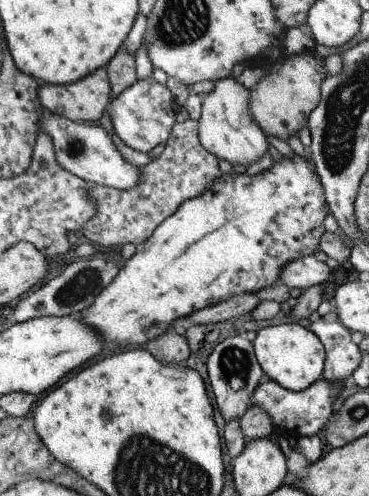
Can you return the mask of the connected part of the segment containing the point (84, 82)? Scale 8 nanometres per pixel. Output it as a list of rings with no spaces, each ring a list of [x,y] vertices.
[[[106,66],[95,70],[94,73],[89,74],[88,77],[81,78],[80,81],[72,84],[40,84],[39,92],[40,100],[43,108],[50,110],[51,113],[62,115],[74,122],[92,122],[99,120],[106,110],[106,106],[112,100],[112,84],[109,80],[109,72]]]

